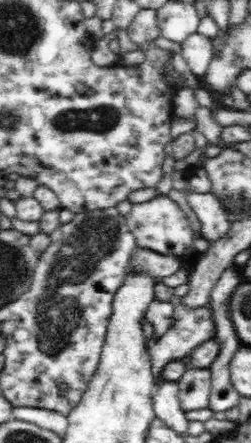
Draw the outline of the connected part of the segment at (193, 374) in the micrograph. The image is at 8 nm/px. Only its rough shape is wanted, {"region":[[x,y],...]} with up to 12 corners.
{"region":[[188,367],[177,381],[184,413],[209,408],[210,368]]}

